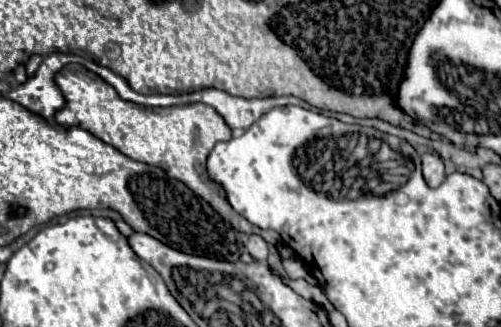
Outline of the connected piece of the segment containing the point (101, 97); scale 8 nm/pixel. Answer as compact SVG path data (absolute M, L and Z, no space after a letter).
M80 64L64 66L54 76L54 82L62 90L62 96L66 98L66 106L58 110L58 114L54 114L54 120L60 126L78 126L82 130L88 130L102 142L114 146L122 154L128 154L132 160L160 166L162 170L166 170L166 174L170 174L170 178L184 182L190 190L194 190L194 194L198 194L210 206L214 206L214 210L236 230L246 234L254 234L258 230L258 234L268 244L280 242L280 236L274 230L260 230L254 224L246 222L246 218L242 218L230 206L230 202L226 202L222 186L218 186L206 172L206 158L214 148L214 144L232 138L230 128L216 114L214 108L200 102L194 102L190 106L168 106L168 108L138 106L122 100L110 84L106 84L102 78L98 78L94 72L86 70Z

